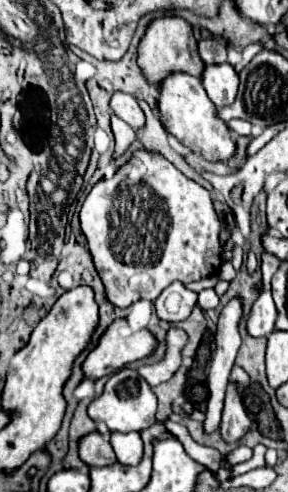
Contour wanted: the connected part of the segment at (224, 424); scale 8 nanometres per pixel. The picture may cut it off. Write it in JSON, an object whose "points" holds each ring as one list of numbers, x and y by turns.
{"points":[[230,380,225,394,225,408,221,418,221,434,227,442,237,442,247,430,251,419,237,392,237,382]]}

